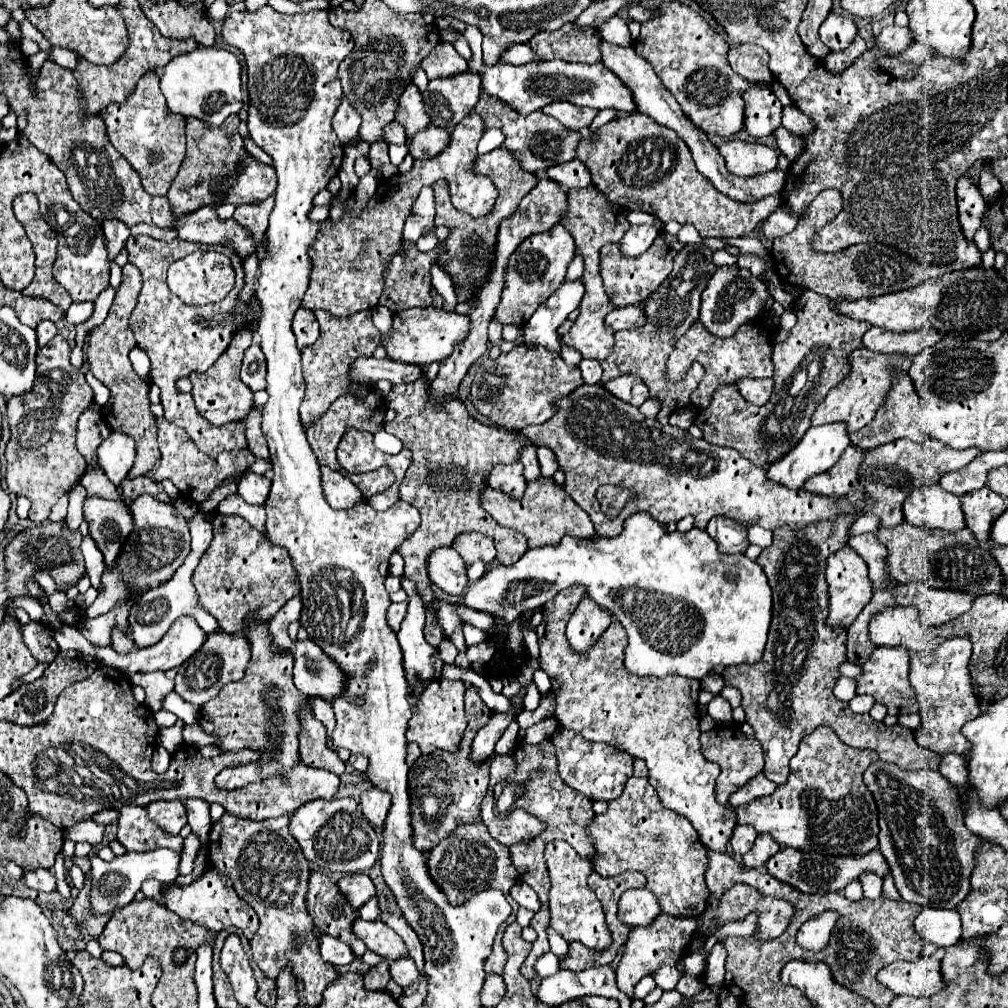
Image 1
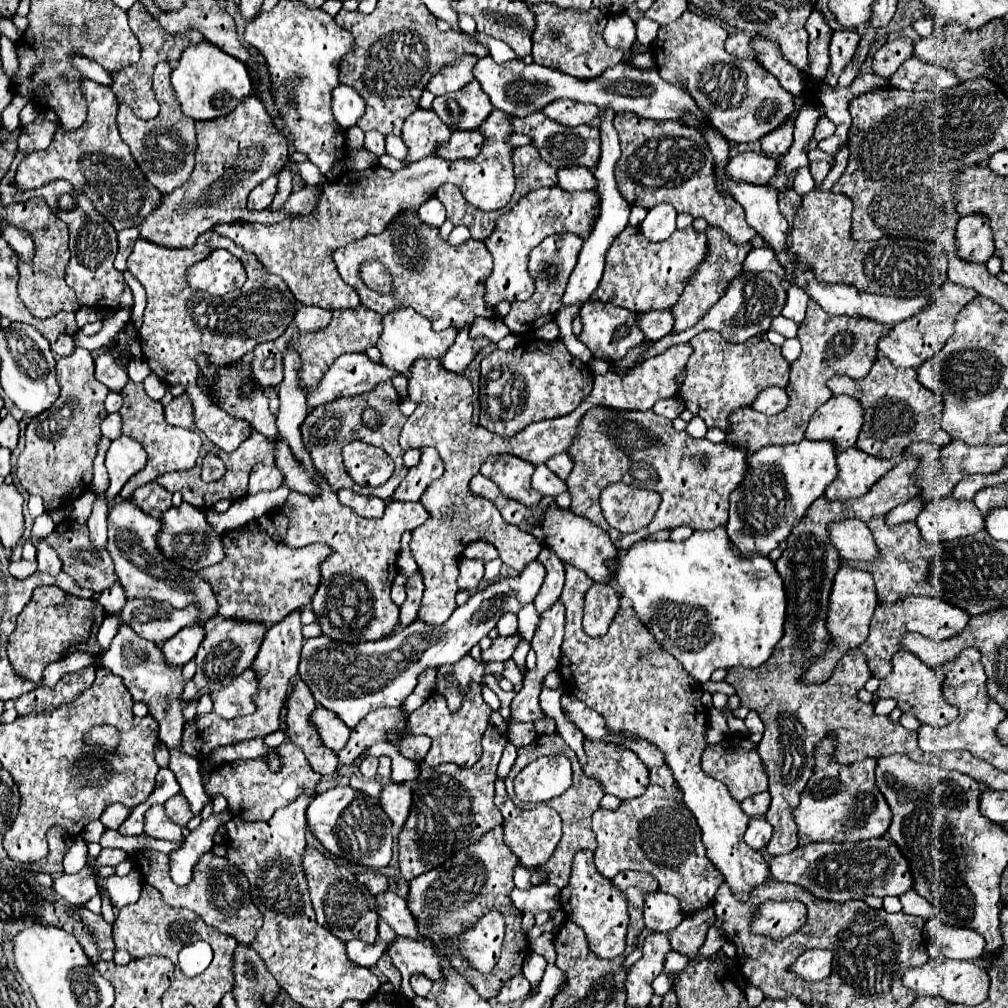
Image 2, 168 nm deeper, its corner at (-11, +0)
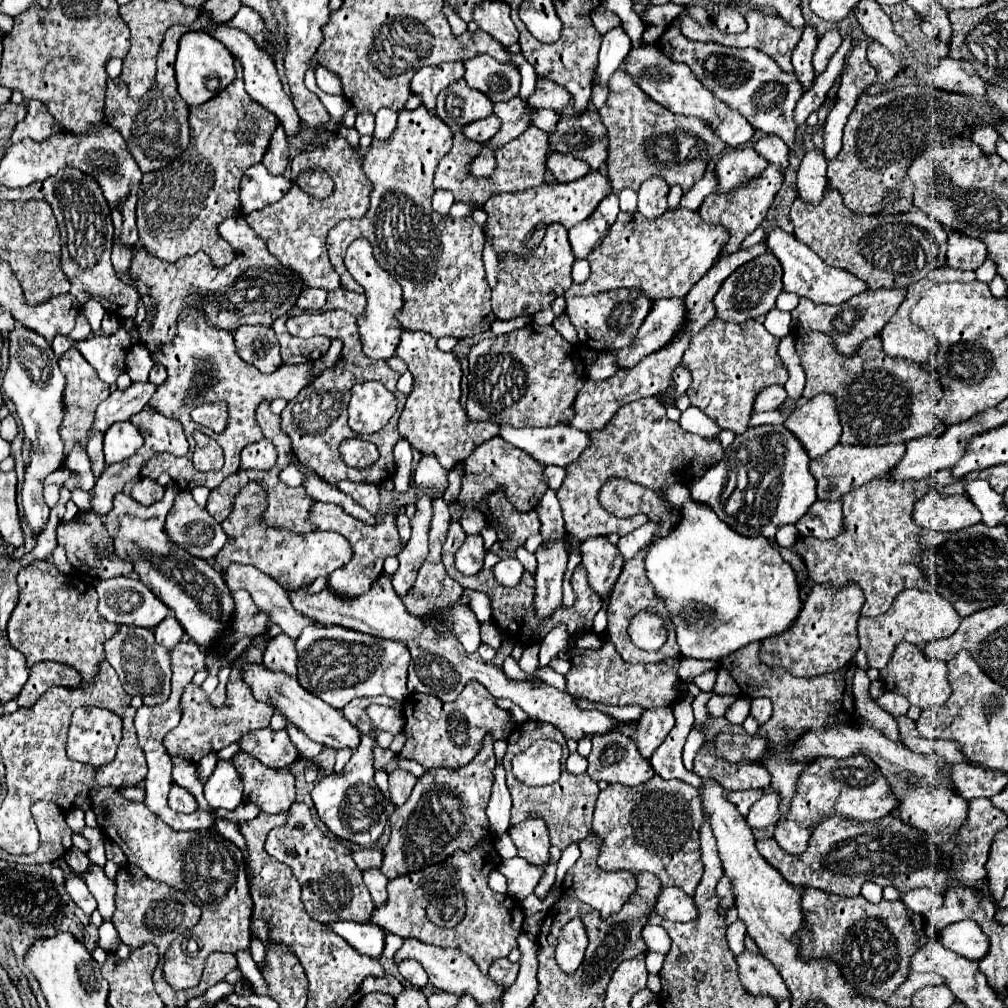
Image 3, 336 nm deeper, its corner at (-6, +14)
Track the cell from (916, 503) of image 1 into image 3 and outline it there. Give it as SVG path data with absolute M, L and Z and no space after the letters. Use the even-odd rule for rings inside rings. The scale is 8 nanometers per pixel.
M930 490L922 500L914 504L912 518L918 526L938 532L954 532L982 520L978 508L966 494L940 496L936 490Z

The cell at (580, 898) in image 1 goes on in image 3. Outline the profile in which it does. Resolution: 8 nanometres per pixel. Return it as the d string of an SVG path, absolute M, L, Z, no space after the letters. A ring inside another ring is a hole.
M590 834L586 840L580 842L580 858L578 862L566 872L562 890L564 894L568 894L570 898L576 898L588 906L592 906L602 920L608 920L610 916L614 916L616 912L620 912L620 908L624 906L624 902L628 900L628 896L636 890L636 878L634 874L616 874L616 872L604 872L598 868L596 864L596 856L598 856L598 844L600 840Z

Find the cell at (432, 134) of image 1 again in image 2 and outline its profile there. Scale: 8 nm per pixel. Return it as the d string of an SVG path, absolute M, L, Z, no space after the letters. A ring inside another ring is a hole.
M453 132L451 140L441 144L437 156L445 160L459 160L459 158L475 158L483 146L483 134L475 132Z

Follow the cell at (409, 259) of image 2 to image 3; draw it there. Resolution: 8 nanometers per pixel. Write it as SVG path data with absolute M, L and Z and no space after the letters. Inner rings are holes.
M416 108L416 110L402 110L398 114L396 130L388 140L376 140L372 142L368 154L364 156L364 172L372 180L374 190L370 196L370 210L360 220L342 220L338 222L326 240L328 256L334 266L334 270L340 274L340 282L346 290L362 292L364 288L352 280L350 272L344 266L344 254L346 248L358 240L366 238L370 240L374 248L374 256L382 268L386 268L402 286L404 290L404 308L398 316L402 326L406 330L424 330L432 334L434 338L442 336L456 336L466 338L474 334L482 334L490 328L492 318L492 306L490 306L490 288L484 280L484 262L482 262L482 250L484 250L484 232L482 226L474 224L470 218L454 220L450 216L436 214L430 198L432 198L432 178L434 170L444 154L452 148L452 130L428 108Z

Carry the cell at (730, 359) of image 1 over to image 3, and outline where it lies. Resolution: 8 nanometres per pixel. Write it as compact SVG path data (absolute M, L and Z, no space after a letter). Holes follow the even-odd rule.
M712 318L696 336L692 336L684 352L684 368L692 374L692 386L686 392L692 406L698 406L720 428L742 434L752 416L752 404L764 386L786 384L788 374L776 356L778 338L770 336L762 324L748 320L742 324Z

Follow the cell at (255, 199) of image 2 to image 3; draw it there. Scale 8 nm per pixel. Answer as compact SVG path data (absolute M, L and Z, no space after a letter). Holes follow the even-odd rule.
M254 164L246 170L240 182L240 200L242 212L250 214L252 210L260 210L268 204L280 200L290 188L290 180L284 176L270 176L264 164Z

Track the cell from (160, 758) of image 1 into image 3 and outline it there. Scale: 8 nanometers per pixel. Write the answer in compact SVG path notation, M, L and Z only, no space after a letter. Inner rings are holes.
M72 872L72 874L66 878L64 888L66 888L68 896L70 896L70 898L72 898L72 900L74 900L86 914L92 914L92 912L94 912L94 908L96 908L96 900L94 900L94 896L90 894L86 882L80 878L80 874Z

